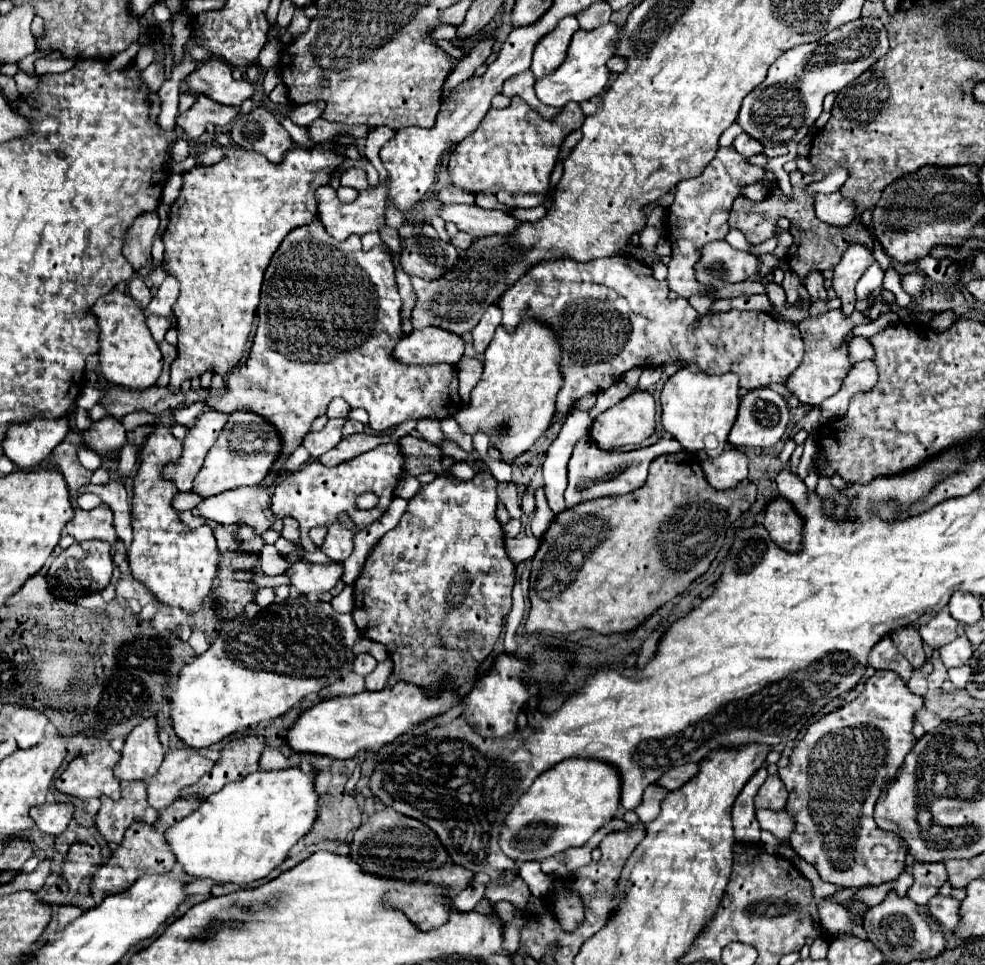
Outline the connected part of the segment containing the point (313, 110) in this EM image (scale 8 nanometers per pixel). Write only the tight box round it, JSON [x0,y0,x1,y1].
[289,101,325,127]

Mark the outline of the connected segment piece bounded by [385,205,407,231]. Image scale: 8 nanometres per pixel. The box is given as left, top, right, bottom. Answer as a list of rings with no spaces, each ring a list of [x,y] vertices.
[[[389,205],[387,211],[385,211],[385,219],[387,219],[387,225],[393,227],[393,229],[397,229],[397,231],[401,229],[401,225],[407,223],[407,219],[405,219],[395,207],[391,207],[391,205]]]

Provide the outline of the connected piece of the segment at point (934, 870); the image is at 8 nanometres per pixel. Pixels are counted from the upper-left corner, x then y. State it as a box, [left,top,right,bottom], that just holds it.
[907,861,947,905]

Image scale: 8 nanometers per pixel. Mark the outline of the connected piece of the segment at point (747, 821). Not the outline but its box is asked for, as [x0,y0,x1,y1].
[731,767,768,843]

